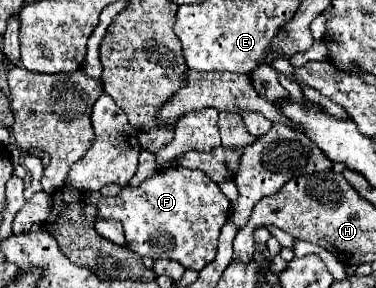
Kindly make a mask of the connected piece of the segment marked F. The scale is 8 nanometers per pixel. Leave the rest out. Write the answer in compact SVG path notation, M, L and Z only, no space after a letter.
M182 166L162 168L140 186L126 186L118 196L100 198L98 202L98 218L122 222L126 248L154 260L178 260L194 270L202 270L214 260L218 234L228 214L230 200L222 194L220 186L200 170L186 170Z

